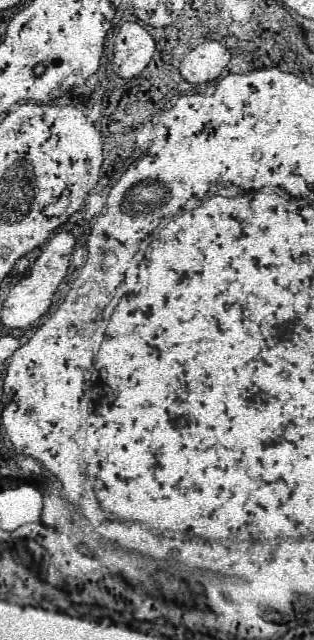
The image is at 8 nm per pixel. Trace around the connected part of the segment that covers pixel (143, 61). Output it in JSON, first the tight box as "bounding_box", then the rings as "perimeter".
{"bounding_box":[111,22,155,80],"perimeter":[[[123,22],[113,44],[113,64],[111,64],[113,72],[125,80],[135,78],[149,64],[153,54],[155,54],[155,40],[147,32],[147,28],[141,22]]]}

